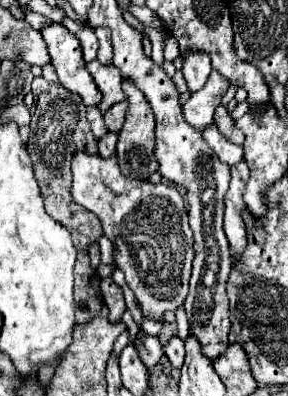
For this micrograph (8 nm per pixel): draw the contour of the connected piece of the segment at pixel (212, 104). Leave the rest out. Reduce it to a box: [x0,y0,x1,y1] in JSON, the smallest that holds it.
[184,71,228,131]

